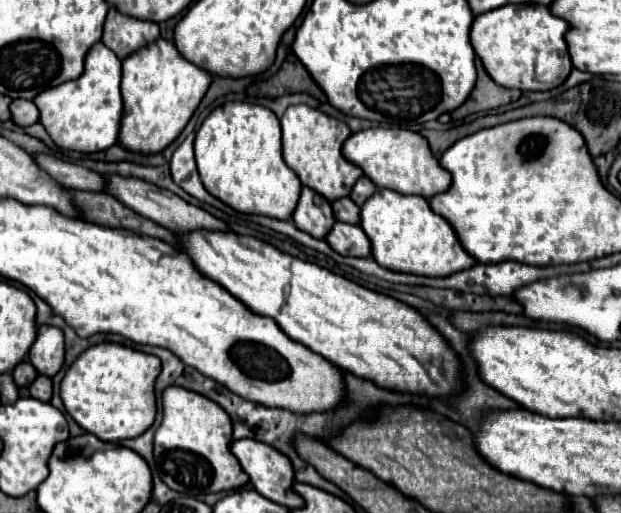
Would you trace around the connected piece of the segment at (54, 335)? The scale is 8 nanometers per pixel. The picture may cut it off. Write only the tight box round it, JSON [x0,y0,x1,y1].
[27,325,65,377]

